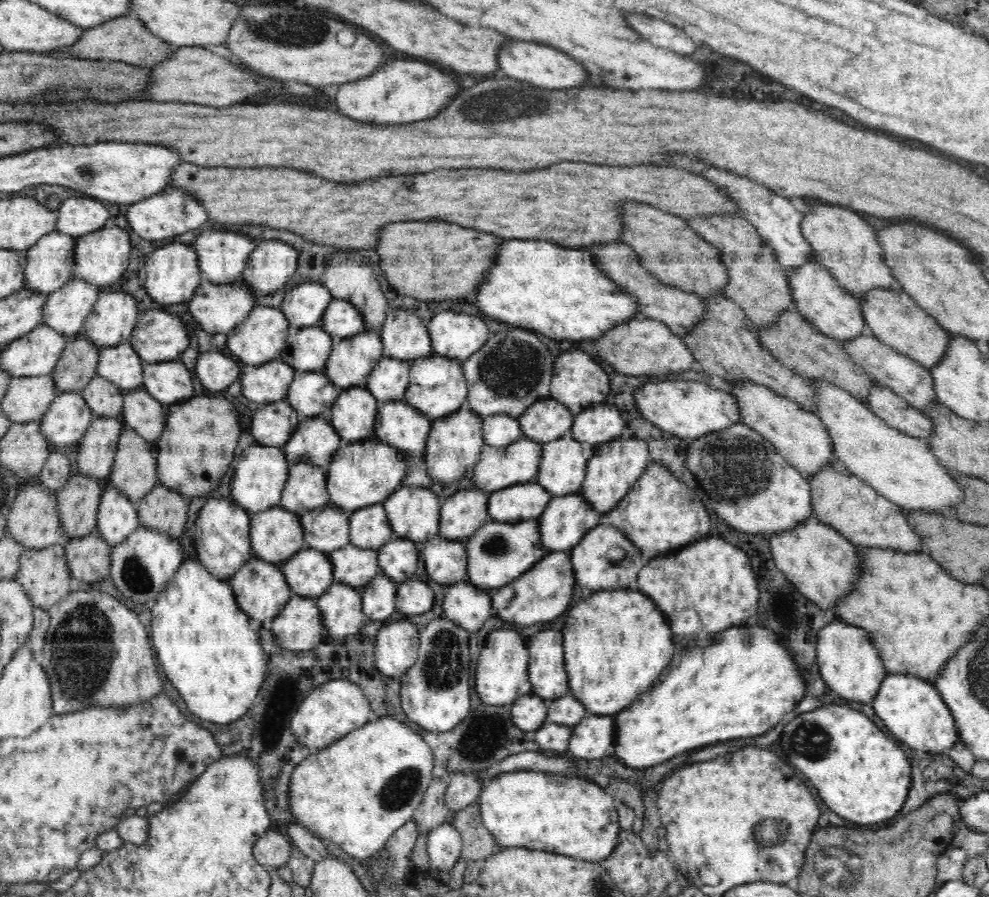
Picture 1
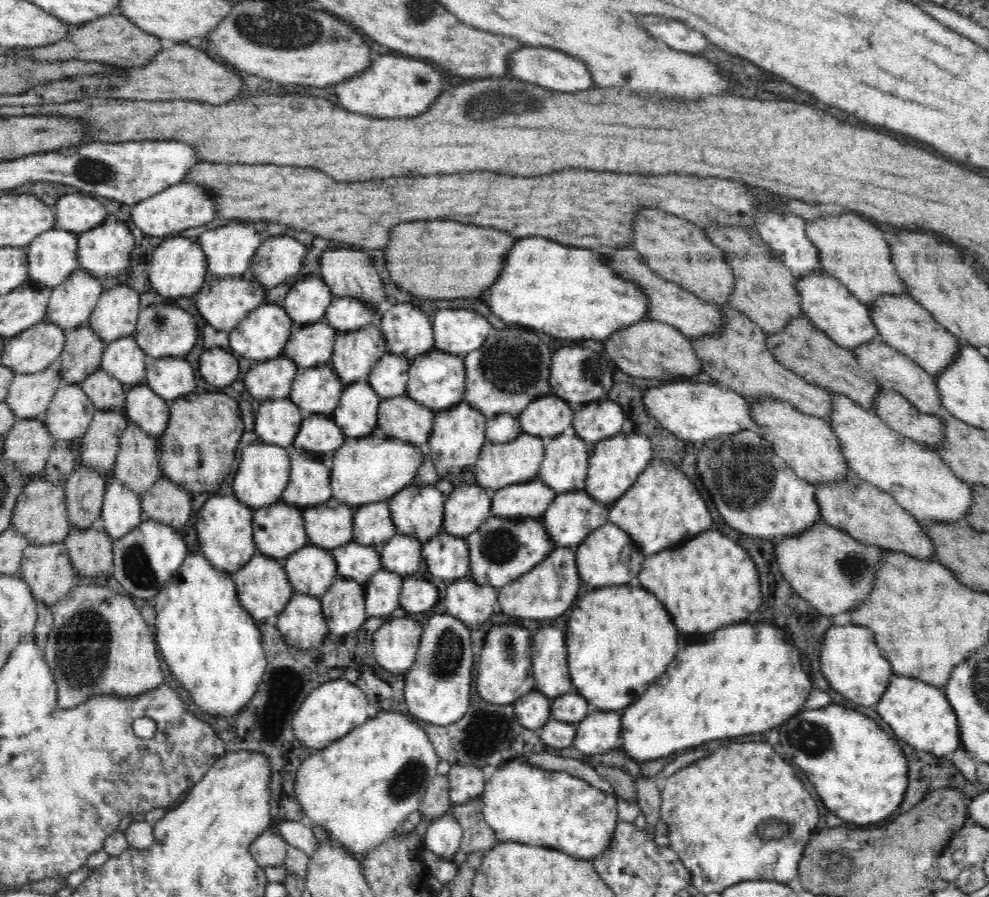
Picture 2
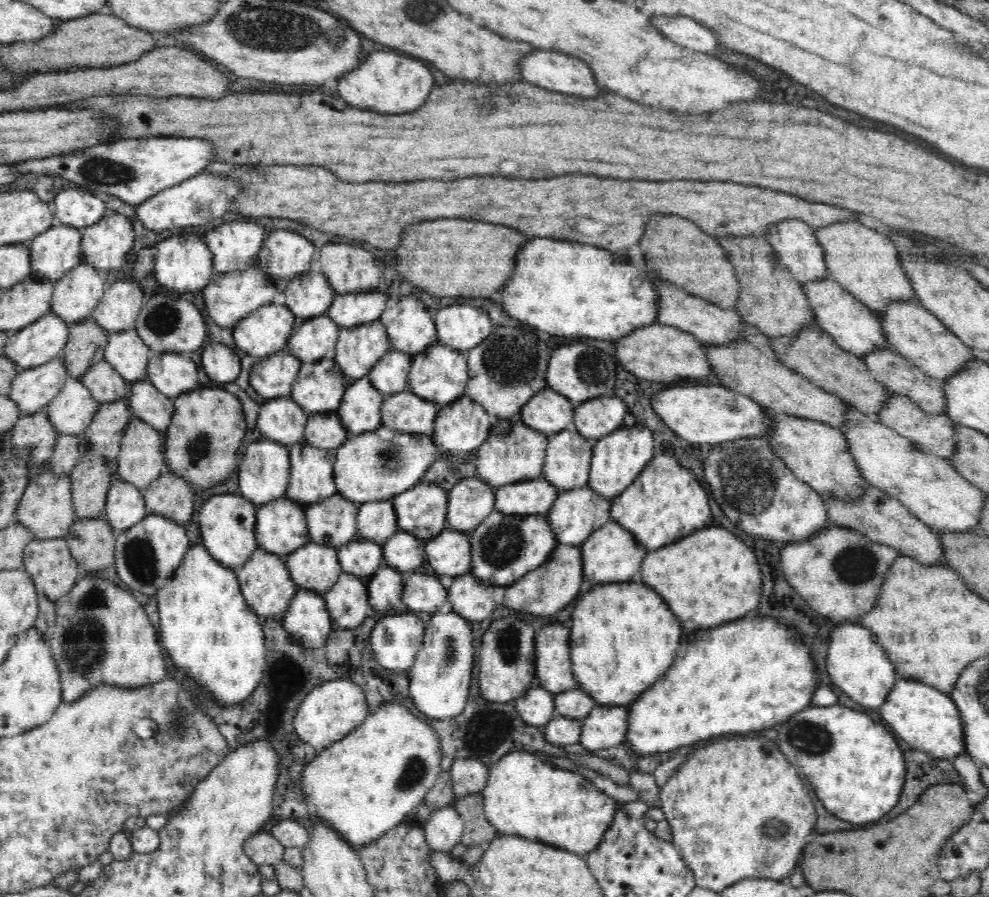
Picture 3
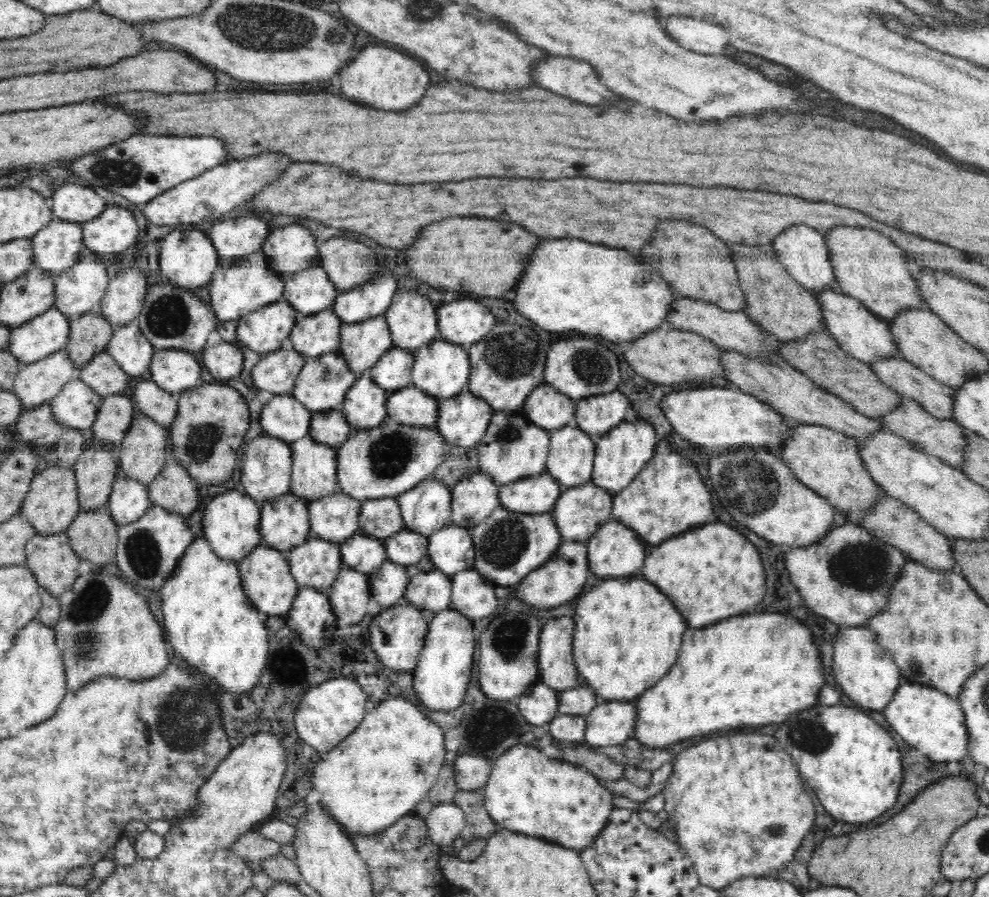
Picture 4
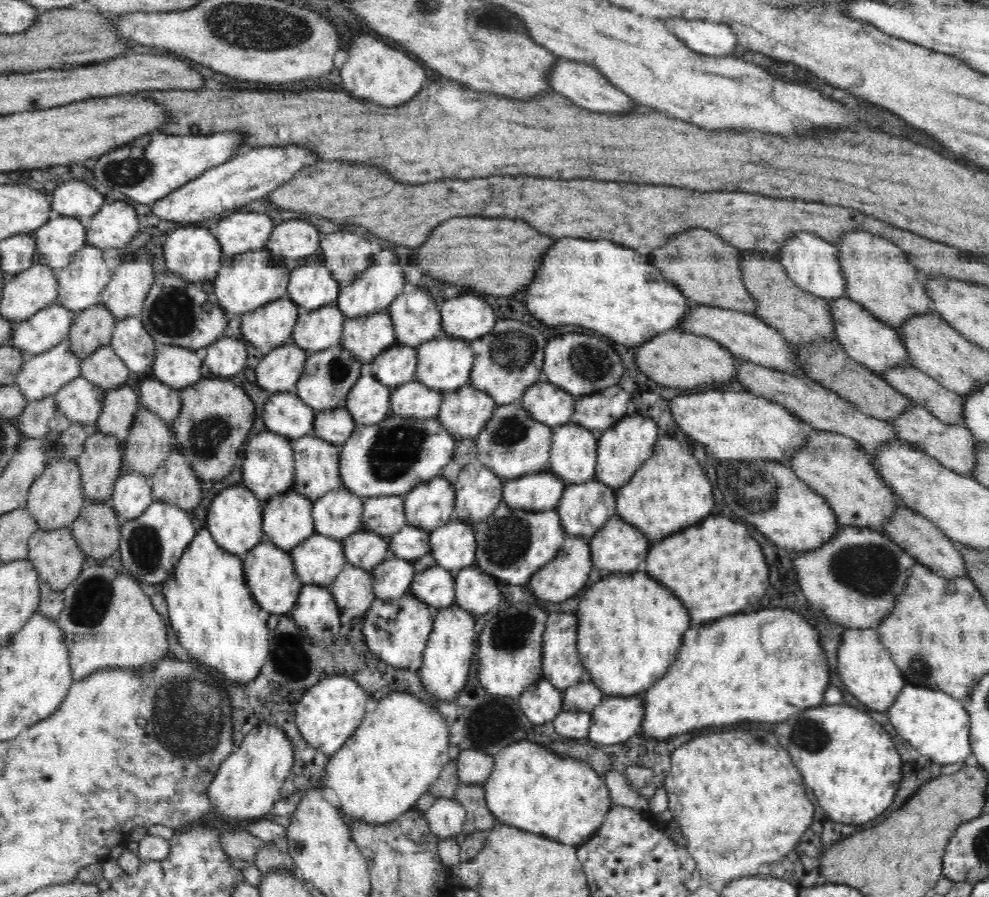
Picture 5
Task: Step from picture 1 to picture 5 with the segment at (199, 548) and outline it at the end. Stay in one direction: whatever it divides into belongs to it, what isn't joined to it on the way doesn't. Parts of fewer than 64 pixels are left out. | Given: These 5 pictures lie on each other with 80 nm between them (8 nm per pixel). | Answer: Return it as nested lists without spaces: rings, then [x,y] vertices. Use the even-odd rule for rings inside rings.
[[[243,485],[222,489],[213,498],[206,515],[206,528],[218,547],[235,556],[246,554],[256,544],[265,540],[262,524],[262,500]]]

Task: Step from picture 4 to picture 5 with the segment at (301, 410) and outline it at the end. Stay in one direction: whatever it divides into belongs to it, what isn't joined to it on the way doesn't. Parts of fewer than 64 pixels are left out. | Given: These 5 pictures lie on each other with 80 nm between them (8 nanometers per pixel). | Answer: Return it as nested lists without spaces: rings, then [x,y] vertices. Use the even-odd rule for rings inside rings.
[[[273,393],[263,408],[262,420],[266,430],[289,440],[313,433],[316,412],[297,394]]]

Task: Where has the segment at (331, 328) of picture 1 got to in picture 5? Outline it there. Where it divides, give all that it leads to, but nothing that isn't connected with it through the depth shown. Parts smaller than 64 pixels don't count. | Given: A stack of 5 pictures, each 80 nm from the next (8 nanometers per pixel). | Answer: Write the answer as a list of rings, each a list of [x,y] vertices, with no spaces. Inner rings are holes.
[[[382,250],[373,256],[373,263],[364,271],[358,280],[352,281],[350,286],[340,288],[337,308],[345,318],[360,318],[370,316],[376,312],[388,311],[390,304],[406,290],[404,272],[398,265],[398,260],[392,250]]]

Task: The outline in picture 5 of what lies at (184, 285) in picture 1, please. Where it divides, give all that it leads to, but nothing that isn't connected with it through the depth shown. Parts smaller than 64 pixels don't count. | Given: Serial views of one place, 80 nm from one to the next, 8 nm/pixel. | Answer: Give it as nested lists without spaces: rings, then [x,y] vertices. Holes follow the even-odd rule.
[[[178,228],[166,234],[163,242],[164,262],[175,276],[191,283],[214,280],[221,269],[222,247],[208,228]]]

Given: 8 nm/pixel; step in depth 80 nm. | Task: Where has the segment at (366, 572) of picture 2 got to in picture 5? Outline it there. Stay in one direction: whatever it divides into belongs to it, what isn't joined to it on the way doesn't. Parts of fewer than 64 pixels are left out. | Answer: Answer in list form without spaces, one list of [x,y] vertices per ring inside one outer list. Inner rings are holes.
[[[361,529],[340,541],[347,563],[367,571],[389,557],[388,539],[374,532]]]

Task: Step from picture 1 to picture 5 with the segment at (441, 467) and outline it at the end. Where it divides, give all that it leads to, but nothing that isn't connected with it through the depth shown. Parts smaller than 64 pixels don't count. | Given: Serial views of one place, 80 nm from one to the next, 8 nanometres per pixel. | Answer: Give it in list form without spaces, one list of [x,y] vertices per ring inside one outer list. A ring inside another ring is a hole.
[[[468,383],[457,391],[443,394],[438,420],[454,440],[475,440],[492,418],[496,407],[490,395]]]

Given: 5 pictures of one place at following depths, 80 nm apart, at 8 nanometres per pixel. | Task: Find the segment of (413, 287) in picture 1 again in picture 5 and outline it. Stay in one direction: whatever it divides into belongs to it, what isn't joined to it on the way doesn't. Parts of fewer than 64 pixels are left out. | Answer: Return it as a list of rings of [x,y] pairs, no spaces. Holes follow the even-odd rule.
[[[464,216],[464,218],[452,218],[438,226],[430,240],[420,248],[420,266],[426,270],[432,278],[438,278],[442,282],[450,282],[456,286],[466,286],[470,292],[478,294],[492,294],[494,297],[506,297],[524,292],[528,284],[532,282],[542,256],[546,250],[554,244],[550,236],[540,234],[538,230],[530,228],[522,220],[486,220],[486,218],[476,218],[476,216]]]

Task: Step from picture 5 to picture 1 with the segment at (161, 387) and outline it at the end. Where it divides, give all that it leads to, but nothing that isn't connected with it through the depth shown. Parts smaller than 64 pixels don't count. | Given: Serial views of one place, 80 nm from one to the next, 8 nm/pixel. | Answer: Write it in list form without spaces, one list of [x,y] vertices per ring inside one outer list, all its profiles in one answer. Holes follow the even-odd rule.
[[[144,388],[124,392],[121,420],[146,441],[159,438],[166,424],[166,407]]]

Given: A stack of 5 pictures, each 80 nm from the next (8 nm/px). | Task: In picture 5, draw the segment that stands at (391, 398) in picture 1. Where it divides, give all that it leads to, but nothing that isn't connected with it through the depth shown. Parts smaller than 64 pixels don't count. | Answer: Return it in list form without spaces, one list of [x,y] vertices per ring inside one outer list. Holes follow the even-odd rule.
[[[395,344],[378,355],[366,371],[382,384],[395,388],[414,381],[417,366],[417,350],[410,346]]]

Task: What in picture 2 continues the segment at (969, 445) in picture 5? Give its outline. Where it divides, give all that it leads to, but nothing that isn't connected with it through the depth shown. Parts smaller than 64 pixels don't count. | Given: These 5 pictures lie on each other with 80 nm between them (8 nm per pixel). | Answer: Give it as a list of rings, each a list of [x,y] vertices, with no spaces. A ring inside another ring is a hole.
[[[883,387],[873,408],[876,415],[899,435],[923,443],[932,451],[940,448],[944,440],[941,416],[922,414],[902,394]]]

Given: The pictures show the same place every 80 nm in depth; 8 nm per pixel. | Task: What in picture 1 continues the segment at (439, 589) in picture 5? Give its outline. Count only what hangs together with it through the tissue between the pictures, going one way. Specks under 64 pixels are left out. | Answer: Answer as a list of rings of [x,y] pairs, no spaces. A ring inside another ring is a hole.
[[[408,582],[399,583],[396,588],[396,610],[400,614],[422,614],[432,610],[434,606],[434,592],[430,590],[428,584],[424,582]]]

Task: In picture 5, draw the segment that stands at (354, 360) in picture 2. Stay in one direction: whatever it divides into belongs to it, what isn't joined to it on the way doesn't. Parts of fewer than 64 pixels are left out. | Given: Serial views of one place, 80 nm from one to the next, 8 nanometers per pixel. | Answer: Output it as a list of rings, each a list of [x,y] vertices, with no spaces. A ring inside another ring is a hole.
[[[388,311],[360,318],[345,318],[341,345],[361,366],[368,366],[378,355],[397,344],[394,323]]]

